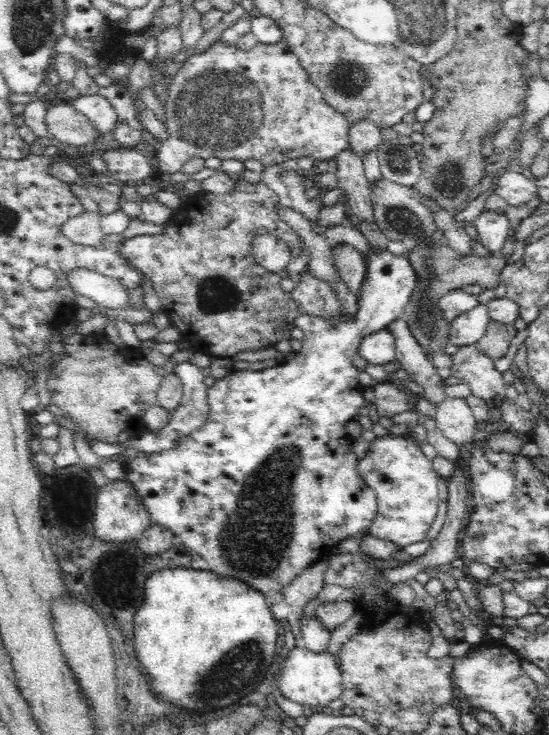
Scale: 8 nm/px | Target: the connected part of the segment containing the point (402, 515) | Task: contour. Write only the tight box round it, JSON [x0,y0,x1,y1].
[358,436,440,549]

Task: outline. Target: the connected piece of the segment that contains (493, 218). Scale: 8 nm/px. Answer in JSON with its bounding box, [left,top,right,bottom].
[472,209,510,254]

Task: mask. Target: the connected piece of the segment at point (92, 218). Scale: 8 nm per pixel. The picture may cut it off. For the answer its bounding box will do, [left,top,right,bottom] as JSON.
[62,212,106,246]

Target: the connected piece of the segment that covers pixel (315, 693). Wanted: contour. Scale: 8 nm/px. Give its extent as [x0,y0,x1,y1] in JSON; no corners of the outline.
[278,647,342,711]

